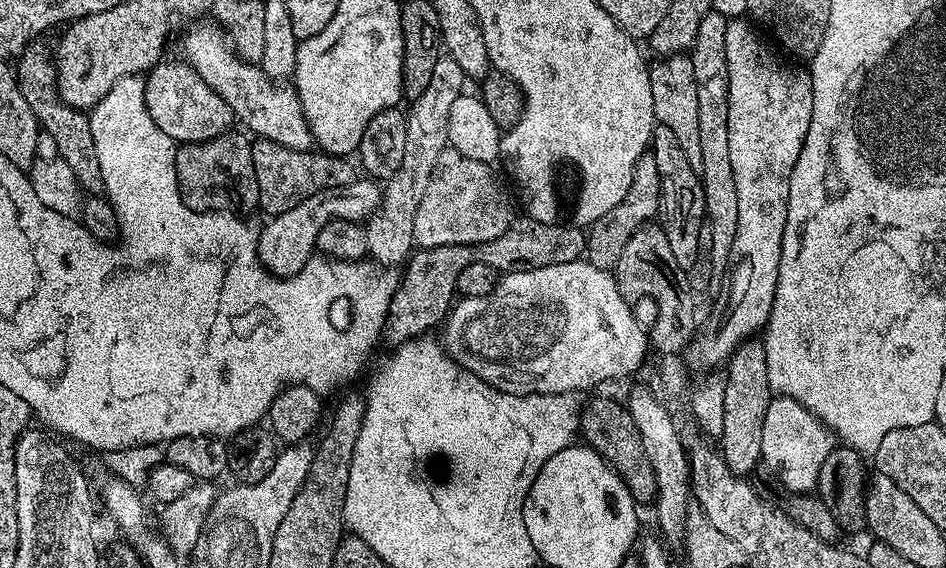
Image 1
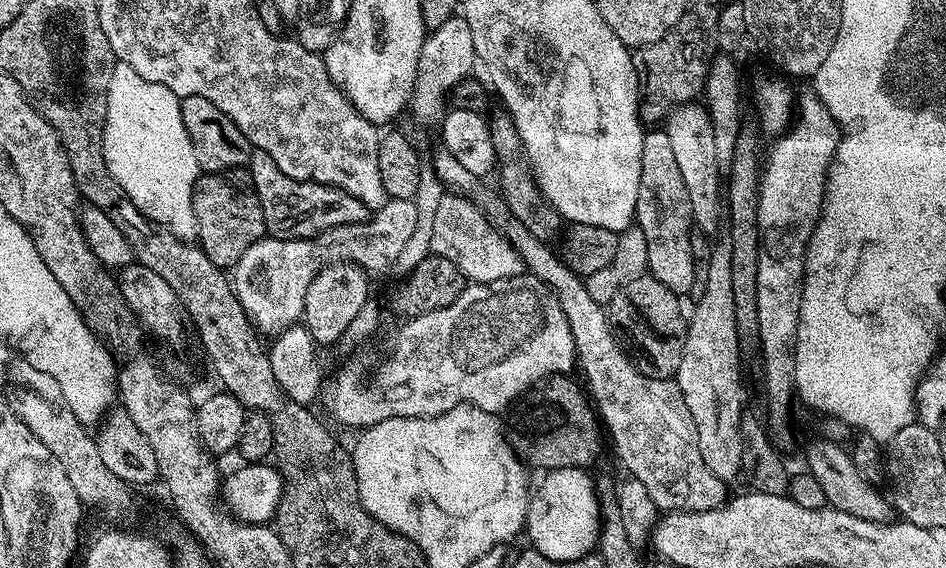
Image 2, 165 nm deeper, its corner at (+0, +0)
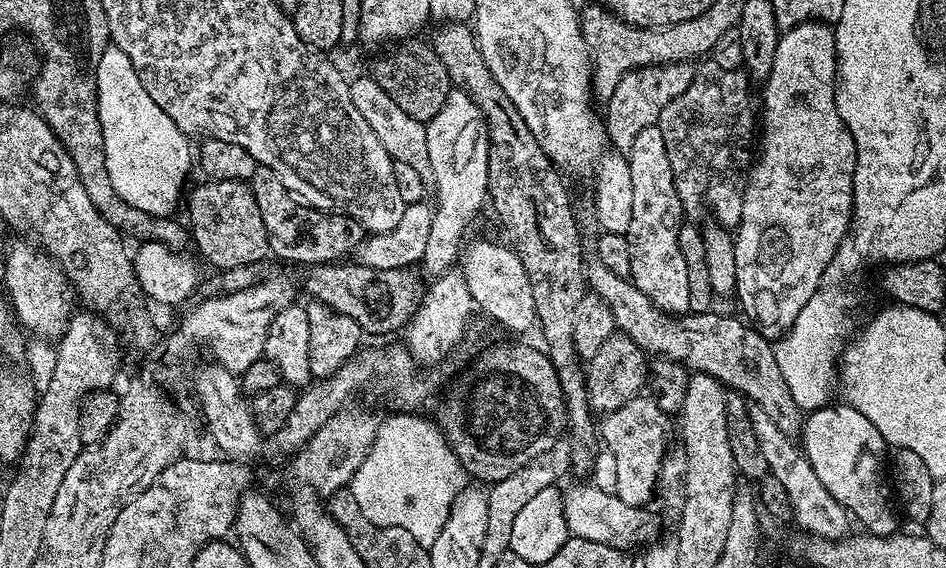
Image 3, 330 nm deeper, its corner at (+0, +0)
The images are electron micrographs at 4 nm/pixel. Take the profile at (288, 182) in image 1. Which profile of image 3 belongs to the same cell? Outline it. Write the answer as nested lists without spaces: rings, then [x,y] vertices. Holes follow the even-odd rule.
[[[257,166],[250,181],[254,202],[258,202],[258,210],[262,210],[262,222],[266,222],[268,235],[268,251],[280,260],[289,260],[292,264],[330,264],[343,261],[357,251],[366,239],[364,228],[349,216],[341,216],[331,212],[322,212],[305,204],[288,191],[274,174],[274,170]]]

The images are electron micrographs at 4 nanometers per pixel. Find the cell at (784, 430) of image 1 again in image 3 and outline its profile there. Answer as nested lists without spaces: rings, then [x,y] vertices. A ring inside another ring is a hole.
[[[807,20],[806,23],[796,25],[785,31],[778,42],[778,51],[774,53],[774,70],[768,79],[763,81],[764,88],[764,137],[758,140],[758,155],[748,173],[748,185],[744,188],[742,198],[742,218],[739,228],[735,229],[734,262],[736,263],[736,291],[735,299],[740,299],[739,311],[746,317],[747,323],[757,328],[767,340],[777,341],[785,336],[798,318],[802,306],[810,302],[810,298],[818,290],[824,277],[826,266],[834,258],[838,246],[848,237],[848,230],[852,227],[852,207],[854,206],[854,166],[856,165],[856,147],[854,138],[842,122],[836,105],[836,33],[823,22]]]

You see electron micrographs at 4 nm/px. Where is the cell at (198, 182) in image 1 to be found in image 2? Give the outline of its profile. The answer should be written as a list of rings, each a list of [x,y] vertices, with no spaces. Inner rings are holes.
[[[247,167],[201,175],[192,188],[192,205],[200,249],[206,258],[210,258],[210,262],[214,262],[214,266],[225,270],[235,268],[238,258],[242,258],[242,254],[246,254],[254,242],[263,240],[266,235],[262,202],[258,202],[258,194]]]

